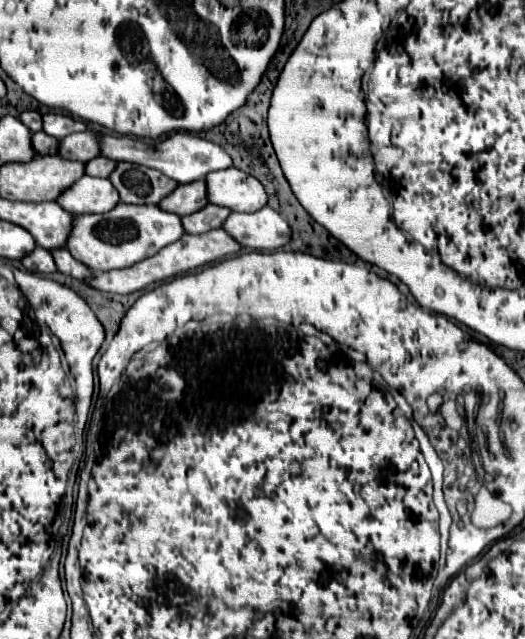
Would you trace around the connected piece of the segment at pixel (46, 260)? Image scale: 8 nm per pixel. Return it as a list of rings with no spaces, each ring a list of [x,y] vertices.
[[[35,247],[35,251],[29,253],[27,257],[23,257],[21,263],[33,273],[55,273],[57,271],[53,255],[41,247]]]

